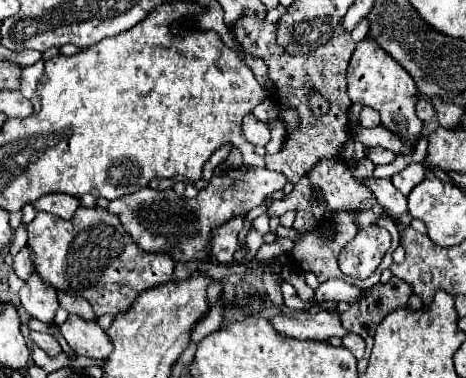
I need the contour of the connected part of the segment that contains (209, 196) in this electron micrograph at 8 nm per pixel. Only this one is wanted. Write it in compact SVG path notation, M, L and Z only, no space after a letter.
M242 165L226 171L224 175L212 177L210 185L204 187L194 199L178 195L172 187L164 191L142 187L132 195L110 201L106 209L120 219L140 249L150 253L168 253L176 263L208 261L212 231L234 217L244 219L250 209L258 207L266 199L266 195L282 189L284 185L286 177L280 173Z

